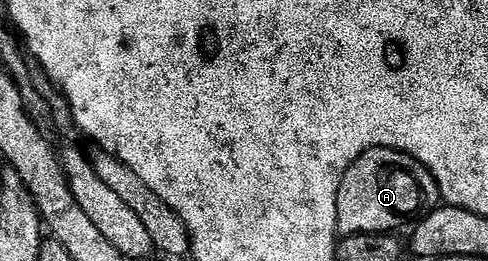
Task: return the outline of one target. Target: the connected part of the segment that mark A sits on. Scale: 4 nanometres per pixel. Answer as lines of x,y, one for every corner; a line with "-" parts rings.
369,148
344,174
338,191
338,231
347,236
359,236
365,232
397,233
405,220
421,221
428,212
439,207
440,197
434,176
420,162
416,162
406,152
391,148

